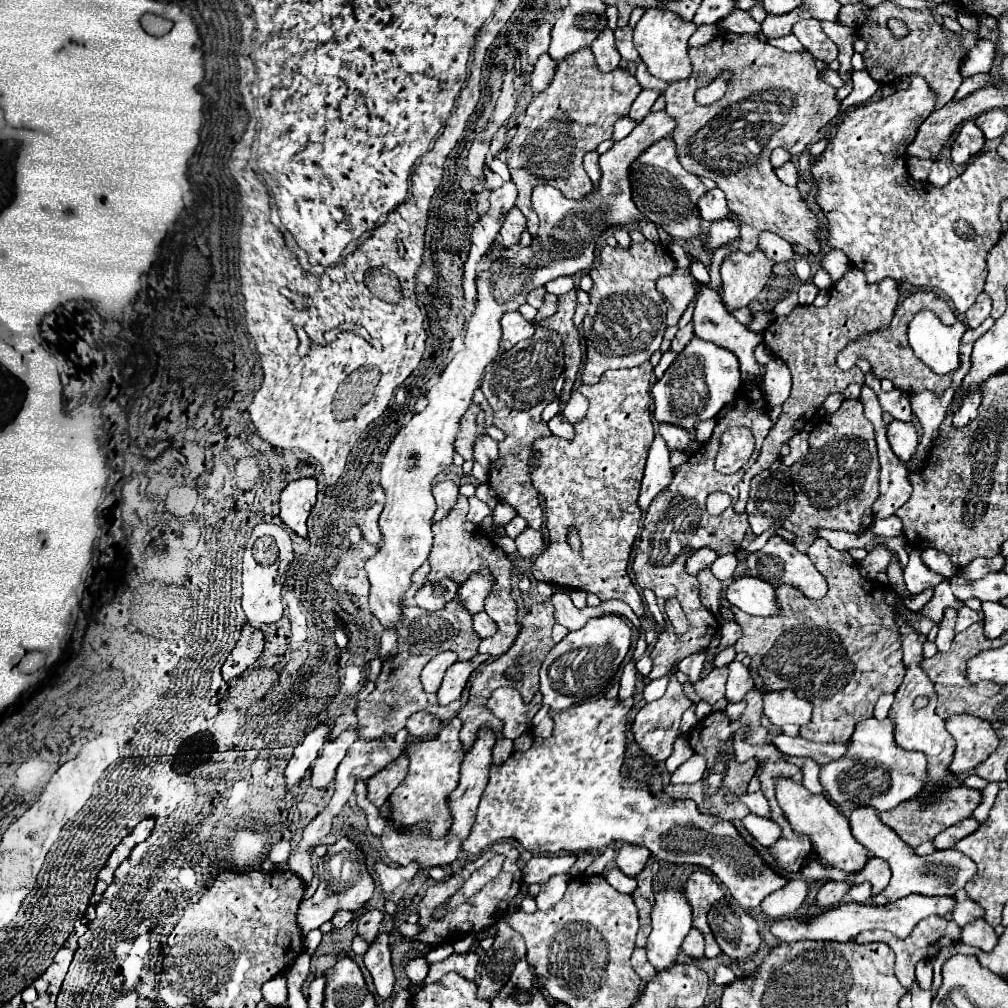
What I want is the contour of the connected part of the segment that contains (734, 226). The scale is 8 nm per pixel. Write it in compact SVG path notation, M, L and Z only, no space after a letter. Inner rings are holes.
M720 219L712 223L708 231L708 245L710 247L722 247L734 239L738 239L740 233L740 223L734 219Z

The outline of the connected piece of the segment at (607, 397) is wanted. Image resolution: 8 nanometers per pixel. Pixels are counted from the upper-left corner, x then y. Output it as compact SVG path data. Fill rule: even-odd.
M646 361L644 365L632 369L616 369L604 373L600 383L596 385L580 385L578 391L588 397L590 409L584 421L576 427L574 441L558 439L558 437L544 437L536 441L536 457L530 459L532 469L532 483L546 499L546 527L548 527L548 547L538 555L532 575L538 581L554 583L554 585L568 585L574 589L582 589L600 597L600 601L620 599L632 607L638 617L646 615L644 601L638 595L636 587L628 577L628 559L632 553L634 539L640 529L642 511L638 507L638 493L640 481L644 475L644 465L648 459L648 449L654 441L654 427L652 427L652 395L650 395L650 379L652 379L654 365ZM574 525L580 531L582 551L570 551L566 545L566 529Z

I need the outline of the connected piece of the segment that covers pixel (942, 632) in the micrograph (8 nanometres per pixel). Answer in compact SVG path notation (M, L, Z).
M944 609L943 619L939 623L938 639L936 639L936 645L942 653L950 649L952 639L956 637L956 619L958 619L956 609Z

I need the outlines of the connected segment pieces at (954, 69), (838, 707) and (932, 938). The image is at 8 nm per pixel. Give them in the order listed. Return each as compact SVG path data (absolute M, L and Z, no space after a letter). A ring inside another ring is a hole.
M880 3L878 7L870 9L866 23L862 27L858 27L856 31L858 35L862 35L868 45L872 43L884 43L884 45L872 45L864 57L866 57L866 71L882 85L888 85L892 81L896 81L898 77L904 75L922 75L928 85L938 93L940 101L936 105L936 109L944 107L954 91L960 87L962 83L962 75L960 75L960 65L964 55L972 49L972 45L976 45L976 41L980 39L978 33L970 33L964 31L962 35L956 35L952 31L948 31L944 25L938 25L930 13L930 9L906 9L906 7L898 7L894 3ZM894 17L906 23L908 33L900 39L896 39L892 35L892 31L888 29L886 21Z
M818 539L806 551L810 561L828 581L828 593L822 599L810 599L800 589L792 585L780 585L776 591L778 601L782 605L782 613L776 617L754 617L736 607L732 607L734 619L742 627L742 637L734 643L736 651L744 651L752 657L750 675L756 683L756 689L766 691L780 691L790 689L798 697L804 697L814 703L812 721L800 727L800 735L808 741L834 741L846 743L848 737L854 733L856 725L874 715L874 705L880 695L896 693L904 679L904 661L902 661L902 647L900 647L900 629L896 625L896 605L886 601L886 595L892 587L886 587L878 581L864 579L858 571L856 561L848 551L834 549L828 541Z
M928 917L923 919L914 927L908 939L898 939L894 937L892 933L888 931L864 931L860 933L854 941L856 943L870 943L870 941L884 941L894 953L896 953L896 977L898 981L908 989L914 981L914 965L920 961L920 959L930 959L934 957L942 947L948 947L952 943L956 943L960 939L960 927L952 921L946 921L942 917Z

